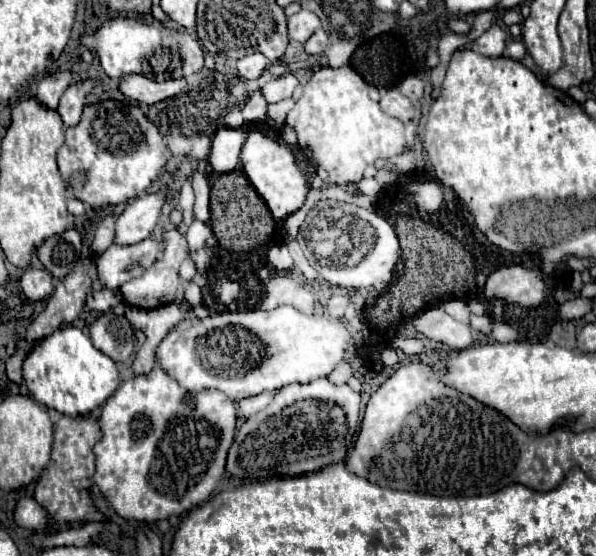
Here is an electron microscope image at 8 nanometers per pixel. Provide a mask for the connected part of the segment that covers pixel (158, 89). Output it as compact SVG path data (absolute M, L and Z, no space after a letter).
M127 75L119 83L119 91L129 99L139 101L141 105L155 105L163 99L175 97L185 85L187 85L185 79L179 79L179 81L173 79L173 81L157 83L157 81L145 79L141 75Z

